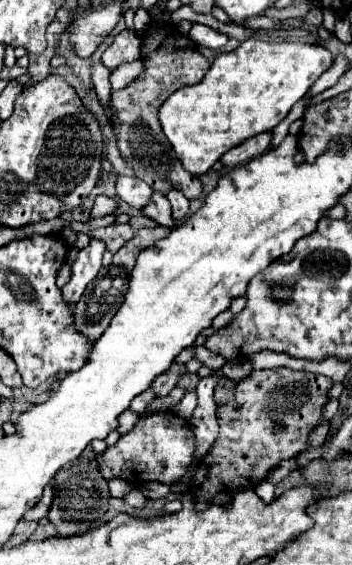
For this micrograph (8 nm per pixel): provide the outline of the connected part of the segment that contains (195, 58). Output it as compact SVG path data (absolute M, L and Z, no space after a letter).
M152 35L144 37L142 49L140 49L142 61L146 67L144 73L126 89L112 91L110 105L116 111L114 115L116 125L112 127L112 131L114 131L114 137L118 139L116 143L122 159L136 173L138 179L146 181L154 191L160 191L162 195L166 195L168 189L176 187L188 199L196 199L202 193L202 183L196 175L184 171L184 167L174 157L174 151L162 133L162 127L158 121L158 109L180 87L200 83L210 63L198 53L198 47L186 35L184 39L176 35L170 35L170 37L172 39L154 39Z

